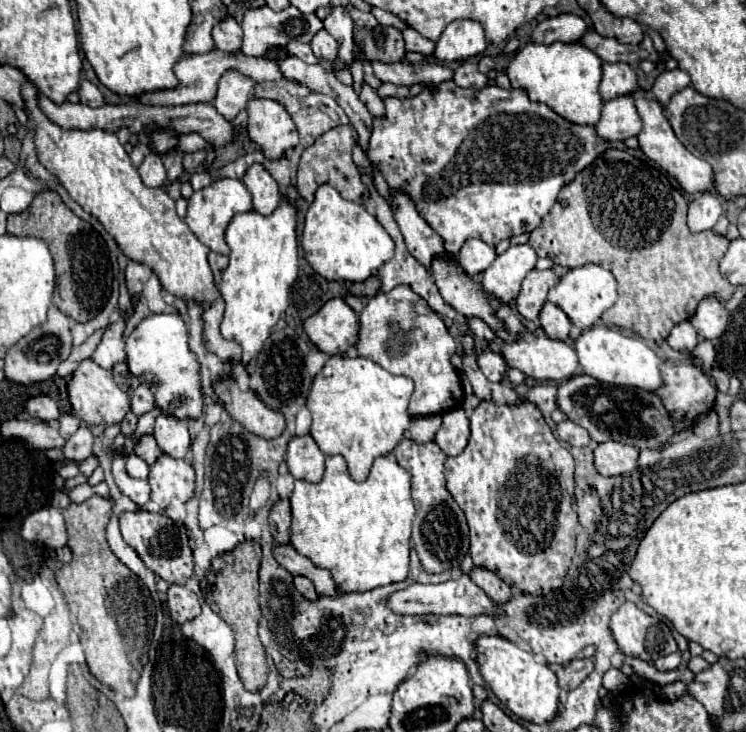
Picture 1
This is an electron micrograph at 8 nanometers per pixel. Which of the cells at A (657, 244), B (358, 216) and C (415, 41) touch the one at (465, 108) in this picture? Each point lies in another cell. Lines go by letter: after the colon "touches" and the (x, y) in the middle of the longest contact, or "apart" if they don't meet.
A: touches (563, 186)
B: apart
C: apart

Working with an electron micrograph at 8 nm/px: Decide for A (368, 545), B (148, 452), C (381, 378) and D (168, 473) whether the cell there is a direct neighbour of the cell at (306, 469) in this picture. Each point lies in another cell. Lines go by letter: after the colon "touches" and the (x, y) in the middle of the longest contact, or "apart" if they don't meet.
A: touches (319, 480)
B: apart
C: touches (317, 445)
D: apart

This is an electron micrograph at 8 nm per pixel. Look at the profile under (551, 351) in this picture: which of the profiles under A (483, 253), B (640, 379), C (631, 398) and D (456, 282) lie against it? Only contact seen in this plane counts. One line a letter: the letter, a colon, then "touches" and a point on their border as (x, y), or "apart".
A: apart
B: touches (577, 356)
C: touches (573, 377)
D: touches (507, 342)

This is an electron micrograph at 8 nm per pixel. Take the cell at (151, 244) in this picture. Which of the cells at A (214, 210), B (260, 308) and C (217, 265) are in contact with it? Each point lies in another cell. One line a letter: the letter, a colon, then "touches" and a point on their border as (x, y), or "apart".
A: touches (195, 235)
B: touches (220, 328)
C: touches (210, 268)

